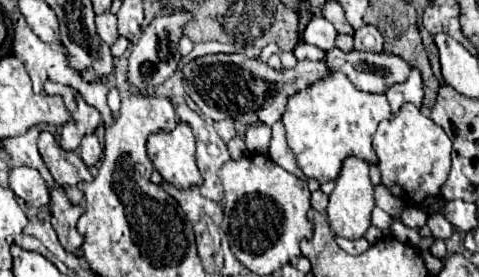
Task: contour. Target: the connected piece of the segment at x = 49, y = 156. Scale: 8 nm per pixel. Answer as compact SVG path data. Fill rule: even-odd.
M41 132L41 136L39 136L39 154L41 154L43 162L47 164L55 182L67 192L83 180L85 182L93 180L91 172L87 170L87 166L79 158L79 154L63 150L57 144L57 140L51 132Z

